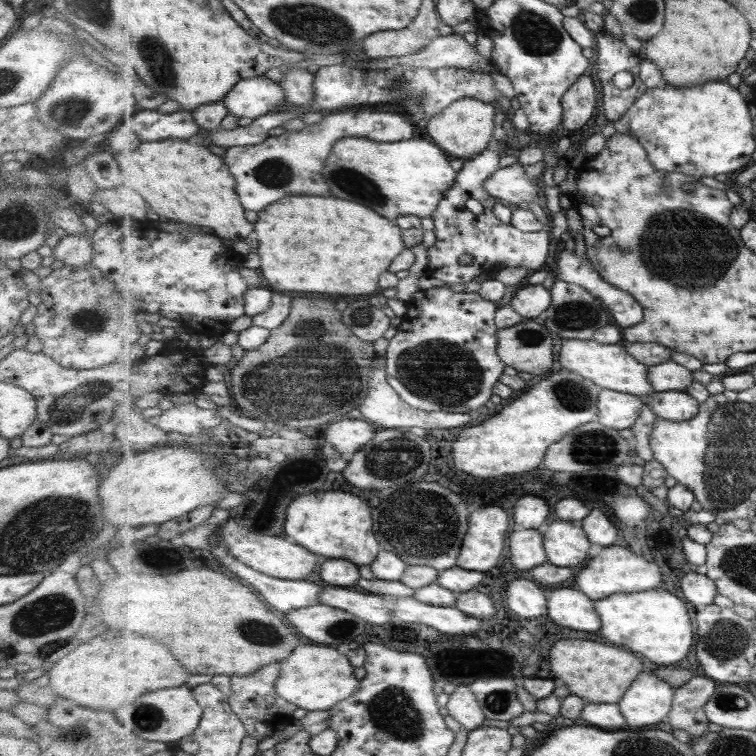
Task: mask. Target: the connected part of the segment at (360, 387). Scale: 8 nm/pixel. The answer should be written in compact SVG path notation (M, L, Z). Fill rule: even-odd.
M305 296L293 301L292 311L289 318L279 327L272 330L269 340L259 348L245 351L238 363L233 367L231 375L232 396L234 397L234 408L249 412L251 418L260 418L261 421L271 420L290 429L304 430L309 427L324 429L332 423L346 418L345 414L359 408L359 405L368 397L370 391L371 373L373 362L377 358L373 343L361 340L345 323L343 312L335 308L333 300L325 300L321 296Z

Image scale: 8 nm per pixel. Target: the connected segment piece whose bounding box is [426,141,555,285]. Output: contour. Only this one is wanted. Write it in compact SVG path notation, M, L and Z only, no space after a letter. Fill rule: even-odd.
M491 142L485 151L476 157L464 160L462 168L458 171L454 186L445 192L444 197L435 209L433 216L434 231L437 243L427 249L429 258L426 274L444 284L463 284L481 277L485 272L497 273L507 266L524 266L531 271L537 271L551 254L555 245L549 231L523 232L513 224L505 224L493 214L493 206L499 200L486 191L485 182L499 169L499 160L503 155L504 142ZM474 198L483 206L481 214L473 214L467 208L467 202ZM463 254L470 254L473 263L459 264Z

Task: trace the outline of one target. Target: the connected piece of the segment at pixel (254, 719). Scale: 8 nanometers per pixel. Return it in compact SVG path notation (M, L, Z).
M274 662L271 664L266 664L265 667L261 667L252 675L233 675L231 677L231 689L233 694L230 697L230 705L237 713L237 716L243 721L243 724L246 725L248 736L255 738L257 741L263 740L263 736L279 736L279 734L281 734L281 732L283 732L287 726L291 726L291 724L293 724L293 712L295 712L295 709L298 707L298 705L291 704L290 701L279 696L275 685L277 684L281 675L282 669L280 663Z

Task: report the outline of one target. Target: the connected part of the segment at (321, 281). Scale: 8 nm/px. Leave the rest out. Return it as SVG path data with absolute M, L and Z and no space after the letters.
M285 196L279 200L279 204L271 204L271 208L259 212L255 232L261 242L259 254L263 262L260 270L269 284L281 292L341 294L348 300L369 297L381 292L379 276L390 270L393 260L407 247L403 231L396 222L353 200L323 196Z

